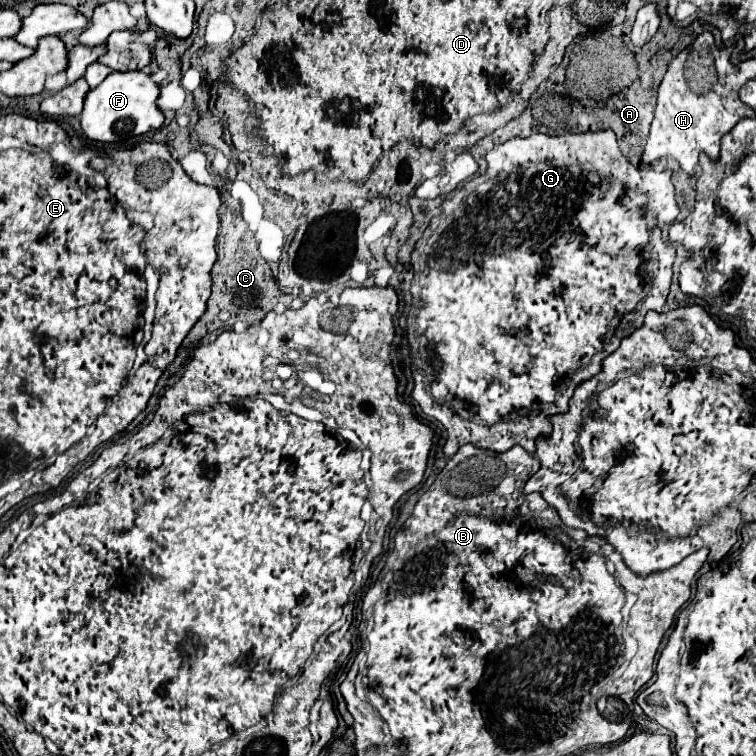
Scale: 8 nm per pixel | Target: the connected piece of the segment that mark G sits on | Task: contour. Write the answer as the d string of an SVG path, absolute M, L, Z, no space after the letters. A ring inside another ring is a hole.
M612 130L584 132L584 134L562 134L562 136L546 136L546 134L536 132L528 138L518 138L518 140L514 138L514 140L508 140L504 144L488 150L486 152L486 162L488 162L488 168L486 168L484 174L466 180L462 184L462 188L458 188L454 192L452 198L442 202L442 214L430 220L430 224L424 232L424 238L420 238L416 242L416 246L412 250L412 258L410 258L410 266L414 270L414 284L420 290L420 300L418 300L418 308L412 308L412 312L408 314L408 324L412 322L412 328L416 328L416 334L420 338L424 338L422 348L426 348L432 354L432 358L436 358L440 362L440 366L434 374L434 380L430 382L430 392L426 390L420 372L414 370L414 374L412 374L414 376L414 390L412 390L410 398L422 408L422 412L428 418L438 420L446 428L446 434L448 434L446 444L444 444L444 456L446 458L452 458L452 454L462 444L468 444L468 442L476 444L476 448L488 448L488 450L496 450L496 452L506 452L512 446L520 444L530 454L534 454L536 440L540 436L548 436L548 432L552 430L546 416L568 412L568 400L572 398L576 386L582 384L584 380L592 378L594 374L598 374L602 370L602 360L616 350L616 348L604 348L612 340L612 336L616 340L620 340L620 338L624 338L622 328L632 328L634 324L640 324L640 322L636 322L636 320L640 320L640 318L636 318L636 312L644 314L646 310L662 308L662 304L666 302L668 290L670 290L672 262L676 258L676 250L662 242L662 226L676 220L676 216L680 212L678 204L676 204L676 198L674 198L674 186L670 182L672 170L656 172L648 166L630 164L628 158L620 152L618 142L616 142L616 134ZM572 376L576 378L574 384L568 384L568 388L564 388L564 392L560 392L560 400L554 402L554 396L560 390L560 384L564 384ZM442 398L444 398L444 402L462 400L464 406L448 404L454 410L452 412L450 408L438 406L438 404L442 404ZM512 410L524 410L524 412L536 412L536 414L528 414L522 420L494 424L498 418L510 414Z

